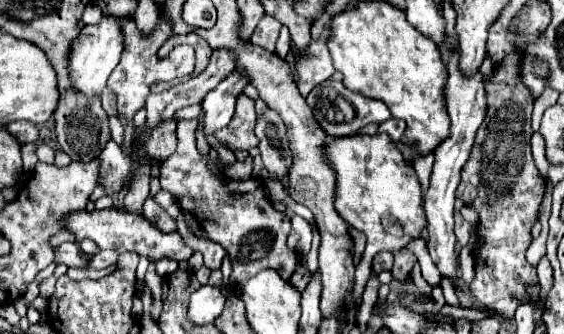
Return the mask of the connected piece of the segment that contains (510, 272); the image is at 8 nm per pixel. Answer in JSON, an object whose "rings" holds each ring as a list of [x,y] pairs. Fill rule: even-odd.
{"rings":[[[511,53],[495,71],[491,81],[485,81],[487,91],[487,117],[481,123],[475,145],[471,149],[471,155],[461,171],[461,183],[457,187],[457,197],[465,201],[465,205],[473,207],[479,213],[479,225],[477,235],[481,237],[481,243],[477,245],[477,263],[475,263],[475,279],[469,285],[471,295],[493,315],[501,317],[513,317],[515,309],[525,303],[527,297],[527,285],[537,283],[535,267],[527,263],[525,251],[531,243],[531,227],[537,221],[539,205],[545,193],[545,179],[541,177],[539,169],[535,167],[533,155],[531,155],[531,111],[533,111],[533,99],[527,93],[527,87],[523,85],[519,77],[519,53]]]}

